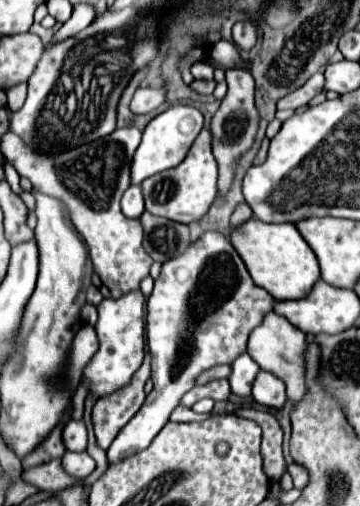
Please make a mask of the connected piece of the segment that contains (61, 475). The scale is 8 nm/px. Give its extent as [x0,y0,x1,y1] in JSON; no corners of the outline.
[23,460,79,490]

